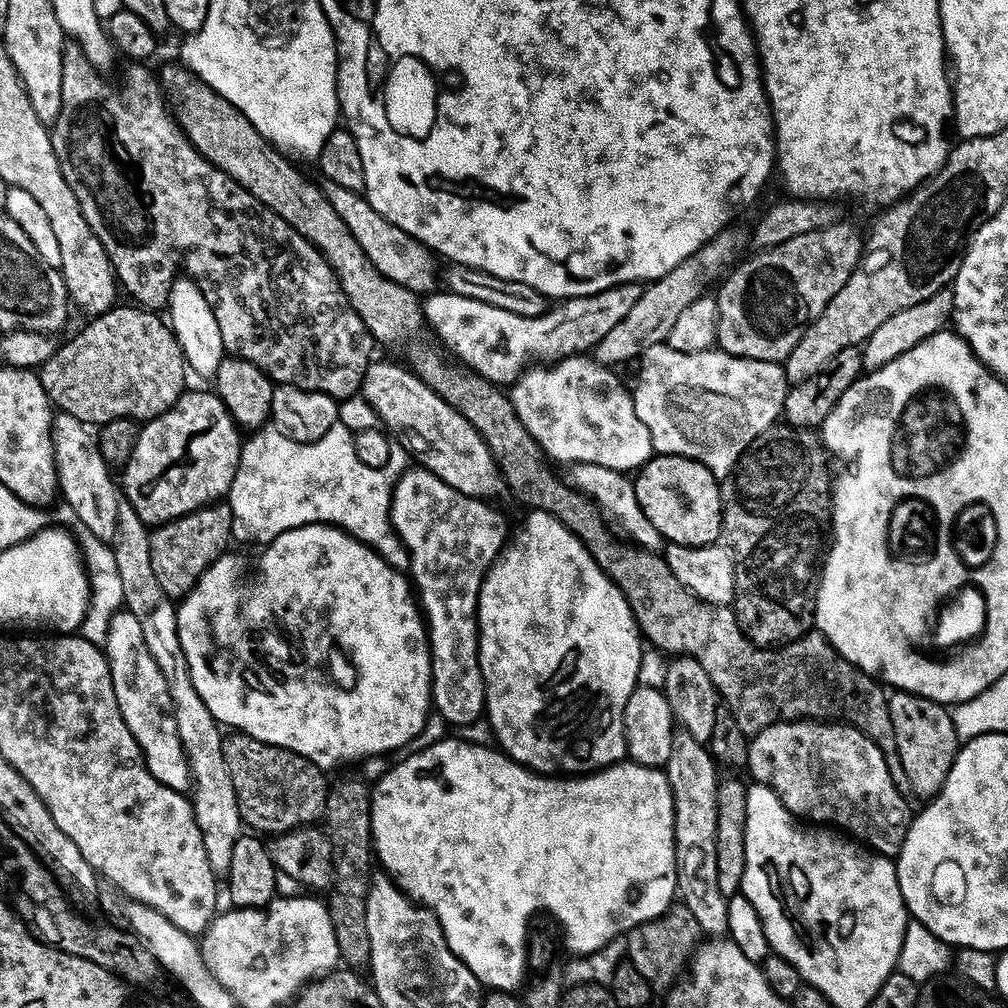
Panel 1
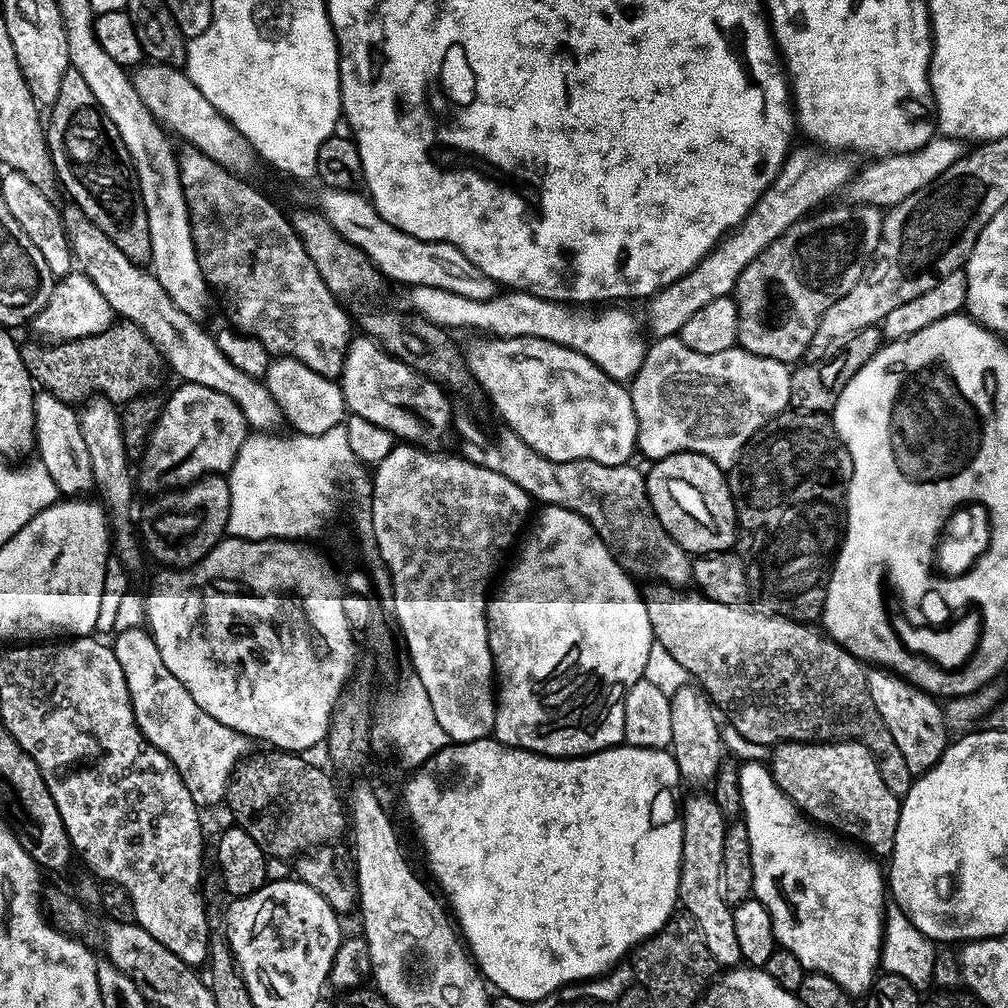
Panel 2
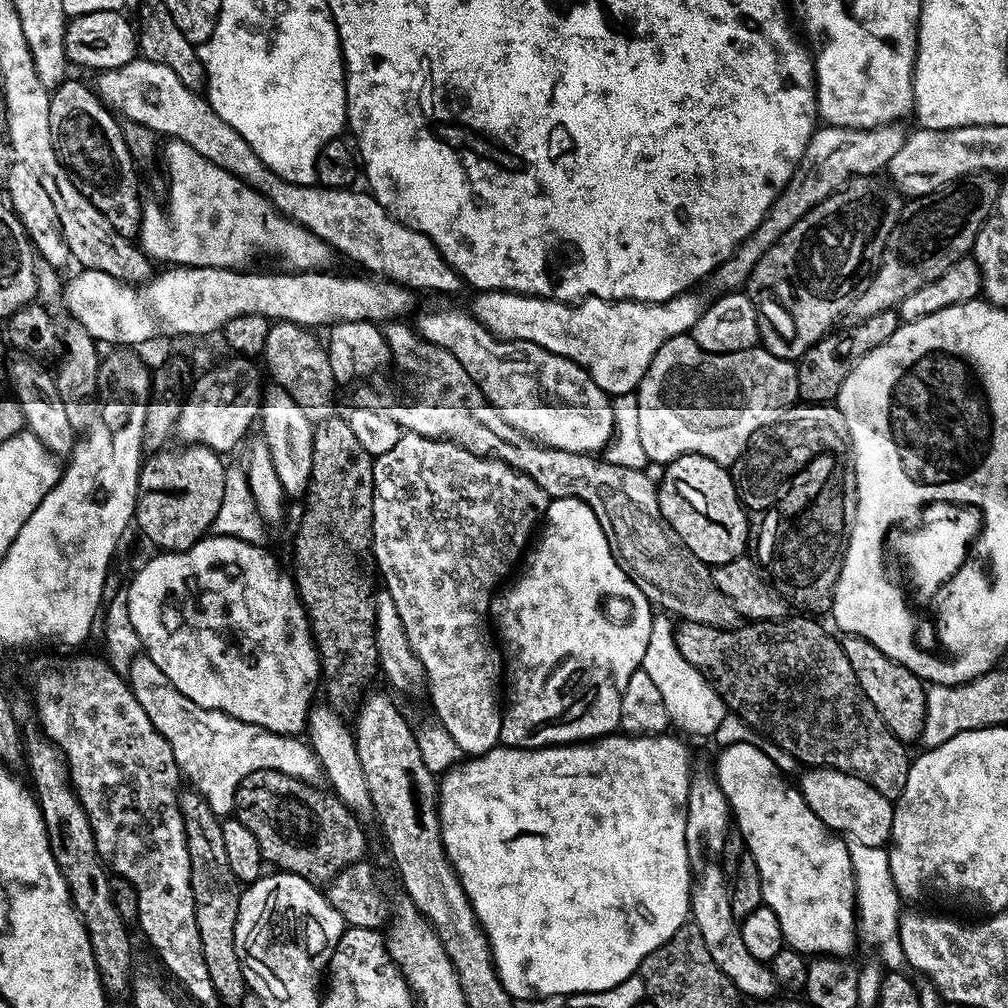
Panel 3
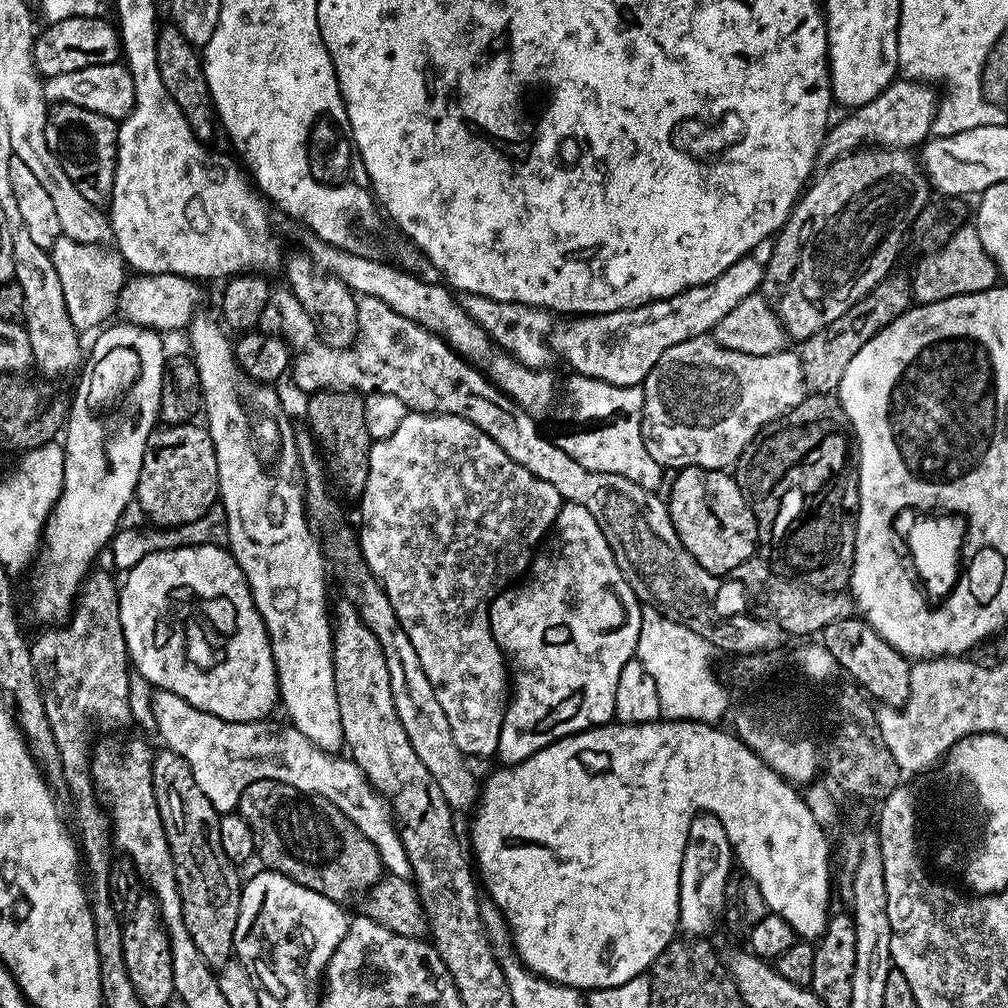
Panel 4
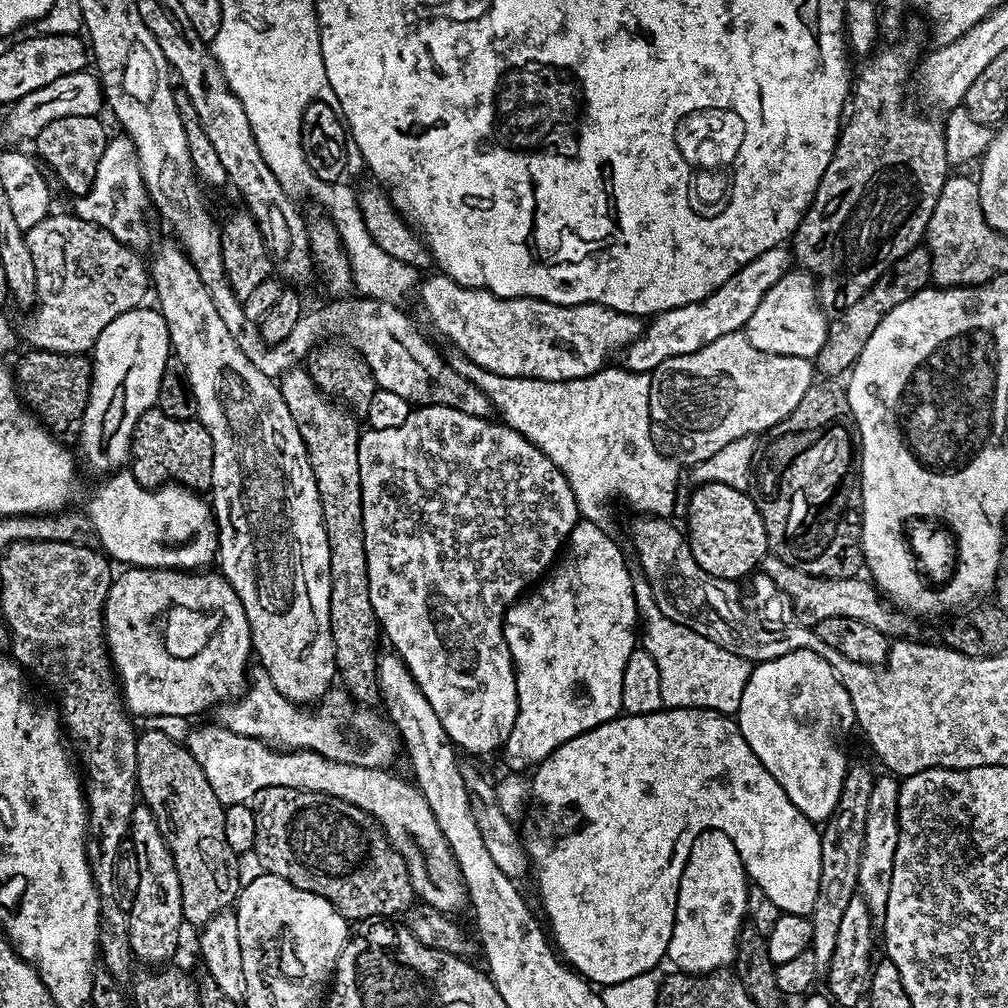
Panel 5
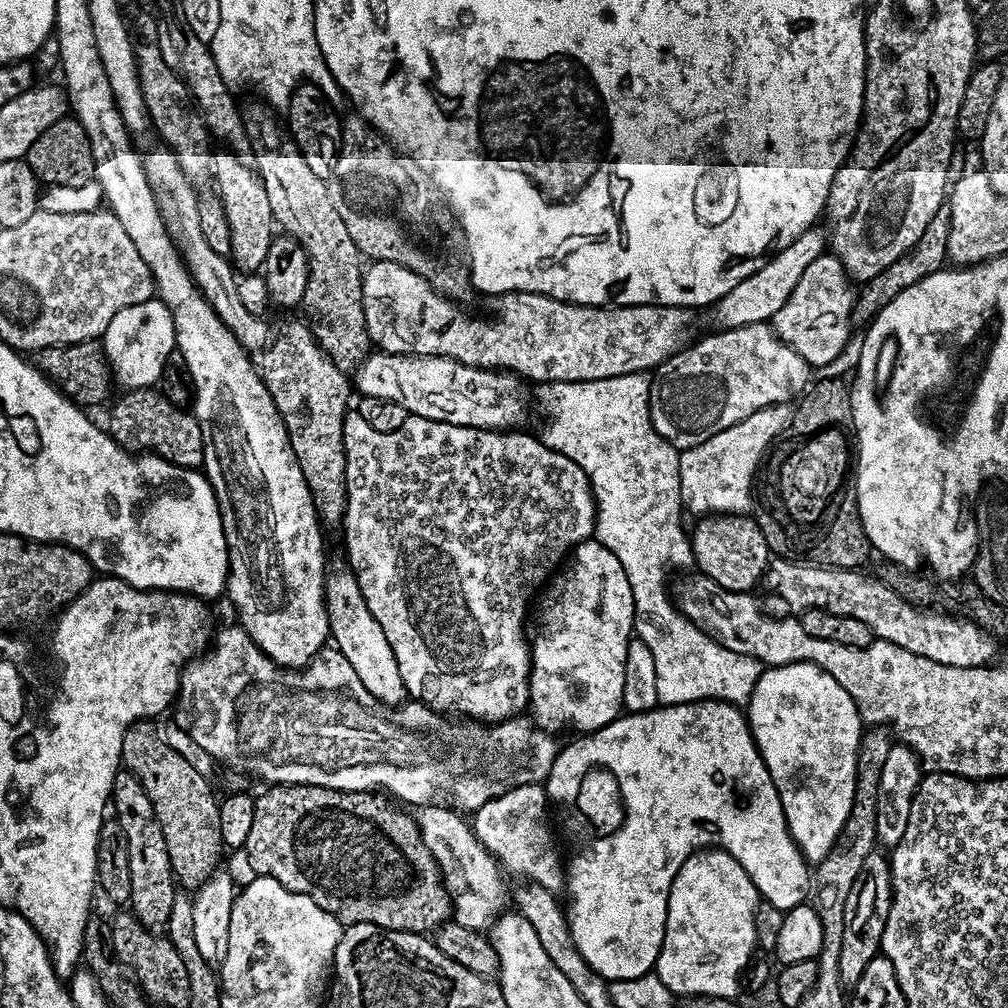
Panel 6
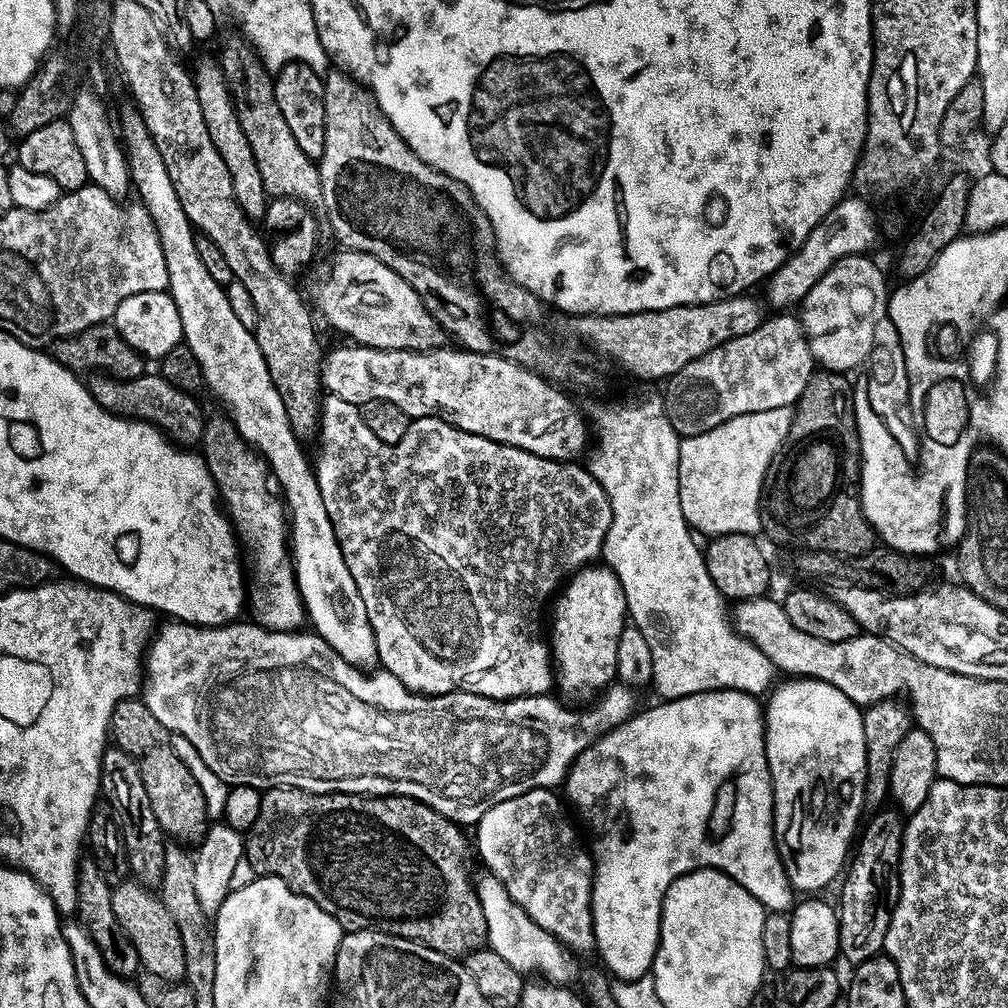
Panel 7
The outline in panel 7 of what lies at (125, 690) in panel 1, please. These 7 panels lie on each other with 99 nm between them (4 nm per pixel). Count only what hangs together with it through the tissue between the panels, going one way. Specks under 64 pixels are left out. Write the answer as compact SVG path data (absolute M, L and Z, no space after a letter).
M484 874L480 881L475 881L474 887L478 902L482 906L482 914L486 918L484 931L486 944L494 950L494 954L506 958L506 962L510 962L510 966L514 966L514 970L522 974L541 972L544 975L541 977L545 981L557 986L568 986L573 983L571 980L576 976L576 968L570 960L571 953L555 936L542 930L538 922L534 922L526 915L522 908L510 898L506 886L502 886L498 877Z

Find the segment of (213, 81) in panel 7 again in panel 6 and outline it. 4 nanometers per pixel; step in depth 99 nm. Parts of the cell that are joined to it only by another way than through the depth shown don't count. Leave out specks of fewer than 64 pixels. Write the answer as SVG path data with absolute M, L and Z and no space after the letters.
M231 150L213 151L210 156L210 176L216 179L214 191L220 198L226 222L230 226L231 263L240 274L256 274L270 254L274 235L274 217L270 210L270 198L266 198L266 186L251 163L243 164L241 157Z

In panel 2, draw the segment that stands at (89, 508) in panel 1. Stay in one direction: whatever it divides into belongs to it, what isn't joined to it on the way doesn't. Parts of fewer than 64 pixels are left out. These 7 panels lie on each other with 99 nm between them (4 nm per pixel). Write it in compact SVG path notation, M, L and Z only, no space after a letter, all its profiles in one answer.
M40 390L34 395L34 422L36 423L34 452L35 455L40 455L37 456L38 462L42 466L46 466L46 474L50 474L50 478L54 478L54 486L58 486L60 493L68 498L80 498L91 493L96 479L94 478L94 470L90 466L90 449L82 438L77 409L73 405L62 402L54 394Z

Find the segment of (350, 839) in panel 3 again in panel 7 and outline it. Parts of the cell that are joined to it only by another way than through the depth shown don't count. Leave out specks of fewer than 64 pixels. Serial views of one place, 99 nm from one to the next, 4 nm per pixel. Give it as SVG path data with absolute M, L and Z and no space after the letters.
M269 788L260 797L260 809L254 826L248 829L244 842L244 854L256 874L279 876L293 890L310 898L322 910L326 910L342 926L355 930L374 928L378 932L389 932L407 940L424 944L427 948L438 950L453 958L481 947L485 943L486 918L476 897L476 889L468 884L468 872L464 869L464 832L465 829L454 820L447 820L438 810L434 810L421 800L409 796L370 796L355 792L308 792L304 788Z

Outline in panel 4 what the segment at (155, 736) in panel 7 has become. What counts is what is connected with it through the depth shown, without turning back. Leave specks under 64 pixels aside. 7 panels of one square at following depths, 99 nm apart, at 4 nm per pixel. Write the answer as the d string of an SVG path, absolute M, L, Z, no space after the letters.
M161 750L153 755L152 781L154 798L158 802L162 826L174 858L186 930L190 930L190 938L194 938L198 954L202 954L214 970L219 970L234 956L234 930L238 926L242 887L237 865L232 864L230 858L226 858L226 850L222 850L218 834L221 813L210 806L210 798L202 794L198 782L194 782L190 766L177 752Z

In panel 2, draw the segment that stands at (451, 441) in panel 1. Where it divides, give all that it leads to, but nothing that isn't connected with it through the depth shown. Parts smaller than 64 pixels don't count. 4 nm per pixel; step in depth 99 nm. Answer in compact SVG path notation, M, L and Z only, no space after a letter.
M360 334L353 339L348 348L344 372L338 378L338 383L344 395L345 409L358 418L366 418L366 422L374 422L374 426L382 426L382 430L390 430L397 441L407 442L413 446L436 446L453 427L454 413L448 405L449 393L433 380L427 380L421 372L415 372L408 364L396 360L375 340Z

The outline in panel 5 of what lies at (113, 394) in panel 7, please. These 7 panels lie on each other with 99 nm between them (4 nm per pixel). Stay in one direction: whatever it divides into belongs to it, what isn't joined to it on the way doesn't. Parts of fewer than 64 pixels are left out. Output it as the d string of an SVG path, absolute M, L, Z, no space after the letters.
M159 410L138 418L138 426L132 435L130 471L144 488L158 488L161 484L175 482L193 490L208 490L212 486L213 466L214 446L199 419L170 418Z

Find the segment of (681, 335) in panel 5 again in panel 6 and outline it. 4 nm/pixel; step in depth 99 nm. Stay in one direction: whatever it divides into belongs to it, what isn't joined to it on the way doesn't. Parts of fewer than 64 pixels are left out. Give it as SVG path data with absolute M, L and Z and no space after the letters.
M820 226L807 228L803 234L786 250L779 252L777 256L770 256L765 260L763 266L750 278L738 282L730 294L726 294L722 299L717 300L714 305L716 311L716 320L721 329L741 328L747 324L763 324L771 321L782 306L786 306L786 298L794 294L794 286L798 286L798 278L802 278L802 273L806 271L806 266L814 262L814 258L825 255L826 252L826 232L820 229Z

